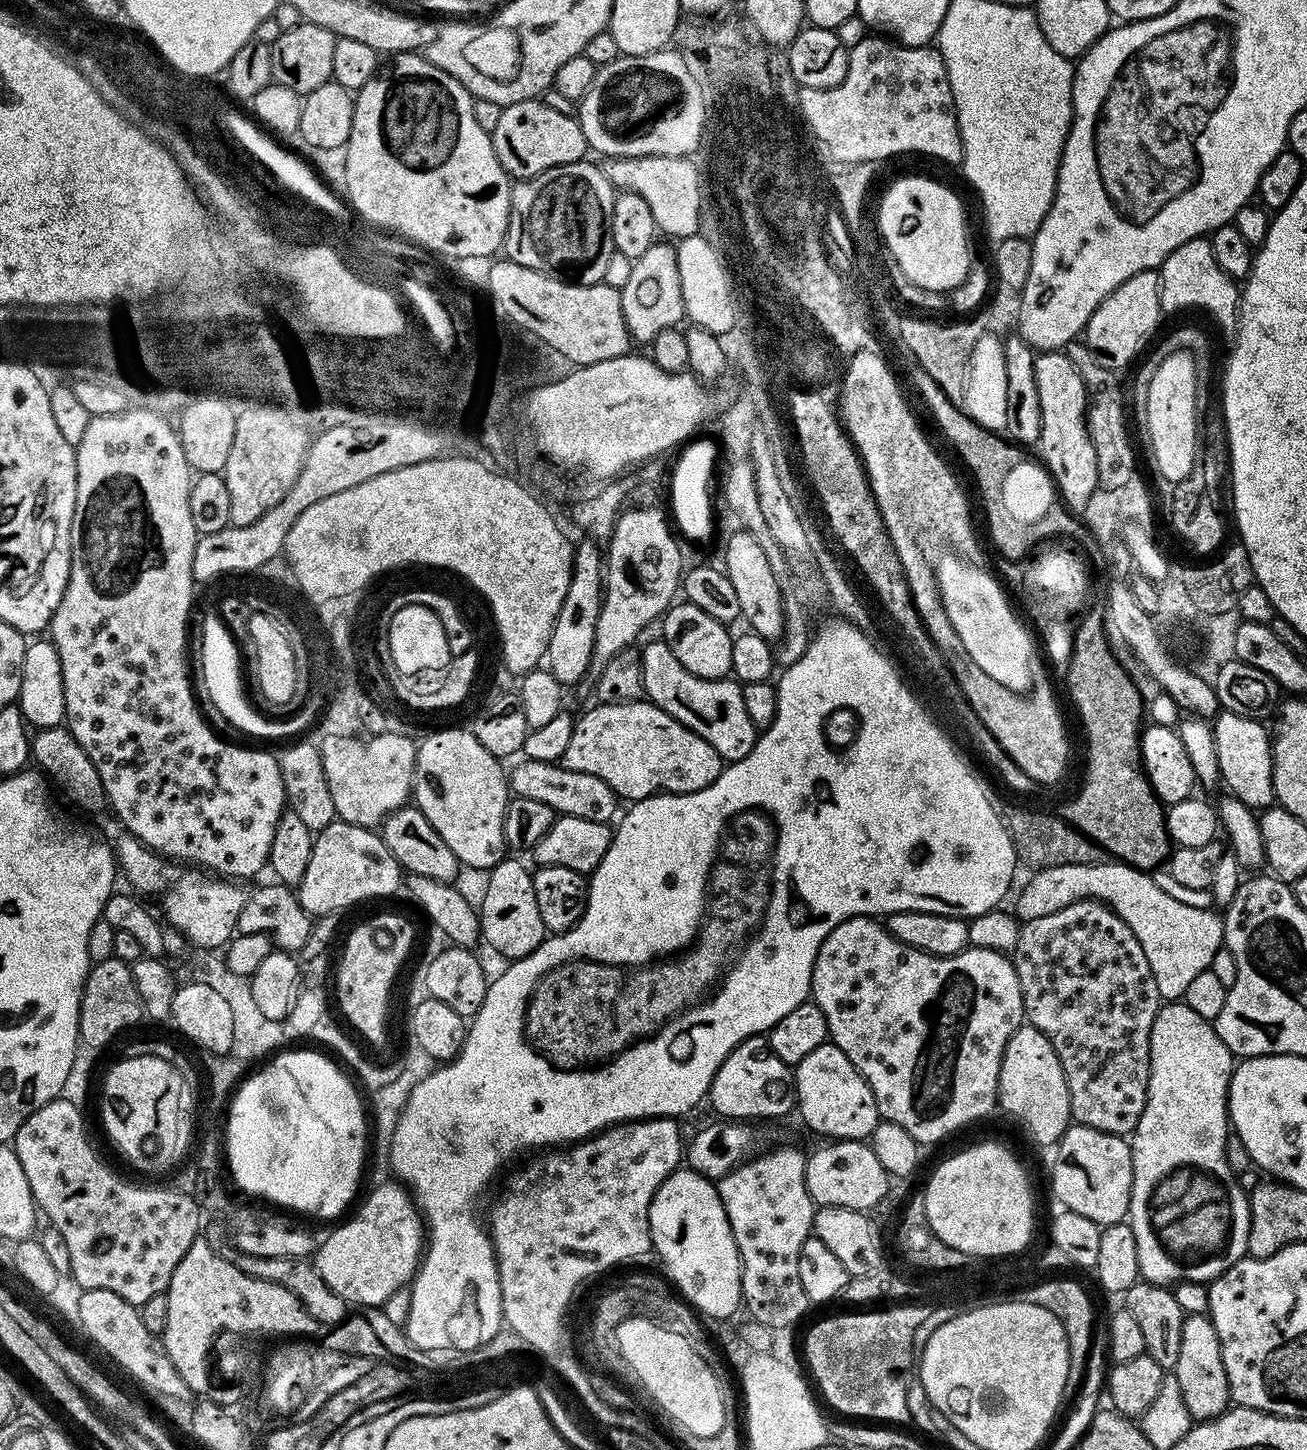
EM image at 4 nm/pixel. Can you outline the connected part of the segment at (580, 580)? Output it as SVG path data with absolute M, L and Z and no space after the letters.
M584 538L581 544L575 545L572 553L570 590L566 590L562 610L558 610L558 618L552 627L546 653L546 671L554 674L554 678L562 686L576 684L580 679L588 676L588 667L592 665L605 568L606 564L602 559L602 548L599 543Z

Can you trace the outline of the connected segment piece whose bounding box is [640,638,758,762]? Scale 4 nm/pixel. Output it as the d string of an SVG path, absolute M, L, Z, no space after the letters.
M660 638L642 648L640 661L645 697L666 710L666 714L694 730L694 734L710 742L710 746L718 750L725 762L746 758L750 750L754 750L758 729L754 722L750 722L750 714L746 714L746 706L742 703L742 687L735 679L703 680L690 674L690 670L686 670L686 666L674 658L674 654Z

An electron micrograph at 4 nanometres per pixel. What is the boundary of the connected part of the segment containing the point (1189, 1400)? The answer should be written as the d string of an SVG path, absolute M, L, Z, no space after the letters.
M1185 1315L1182 1326L1182 1351L1174 1369L1178 1386L1182 1390L1182 1402L1193 1421L1217 1420L1230 1407L1226 1366L1222 1366L1222 1350L1218 1334L1207 1315Z

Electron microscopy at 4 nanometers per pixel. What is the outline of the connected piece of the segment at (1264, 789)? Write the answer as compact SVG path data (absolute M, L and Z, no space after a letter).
M1221 711L1211 725L1223 787L1228 787L1231 795L1253 810L1269 807L1276 795L1272 781L1272 742L1269 729L1264 727L1261 721L1226 711Z

